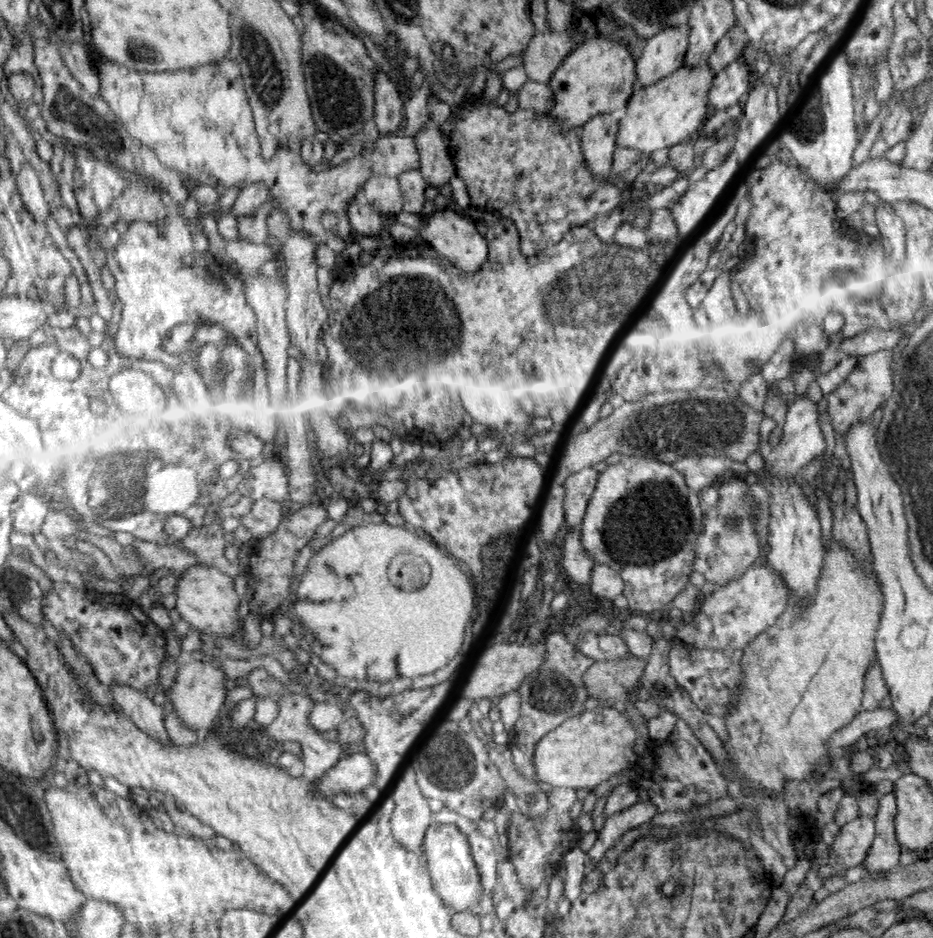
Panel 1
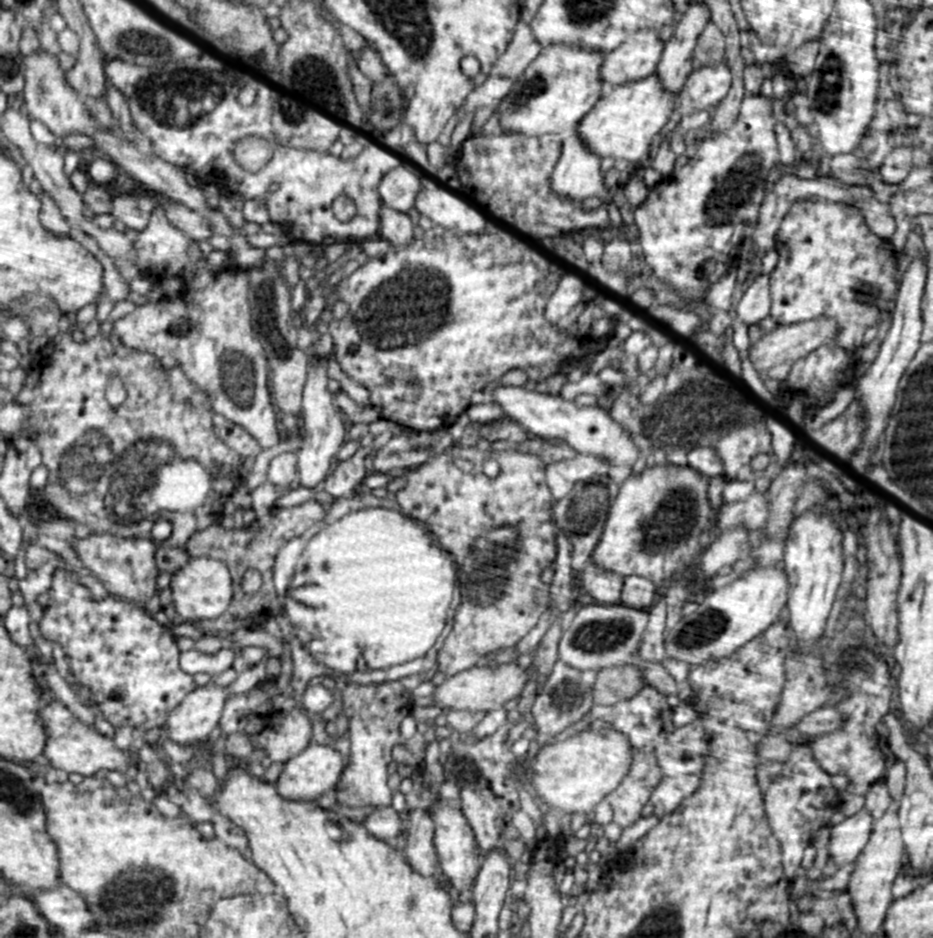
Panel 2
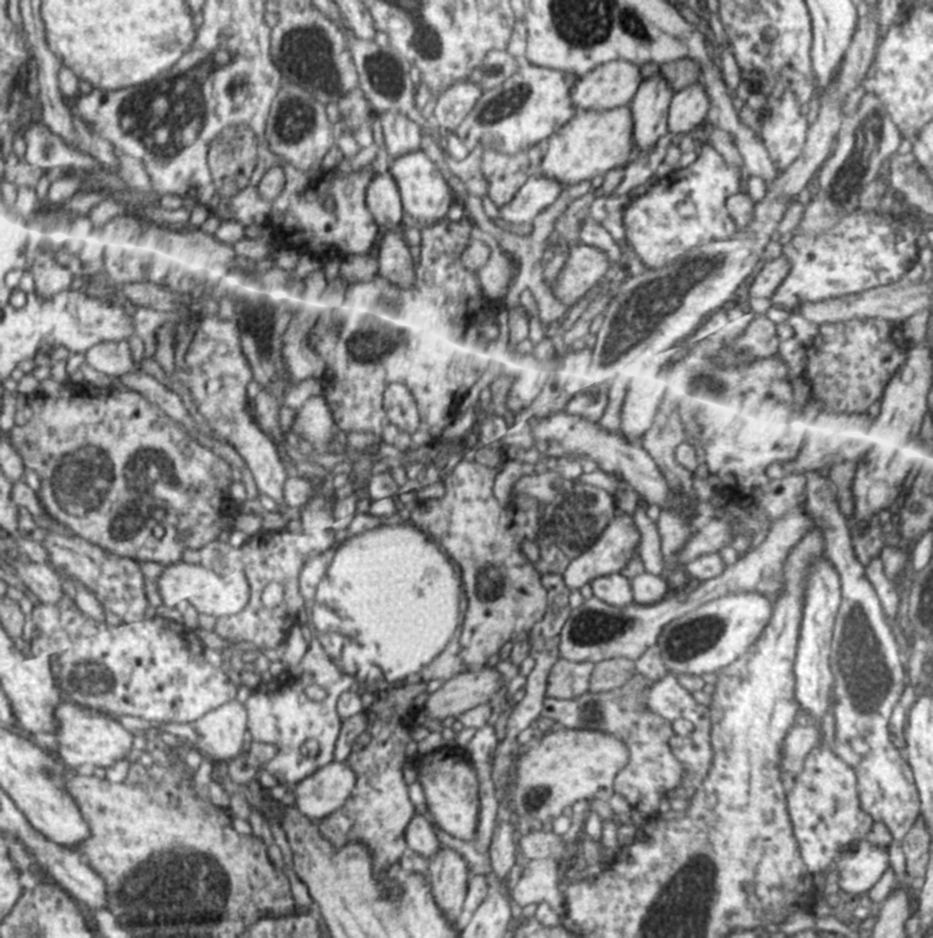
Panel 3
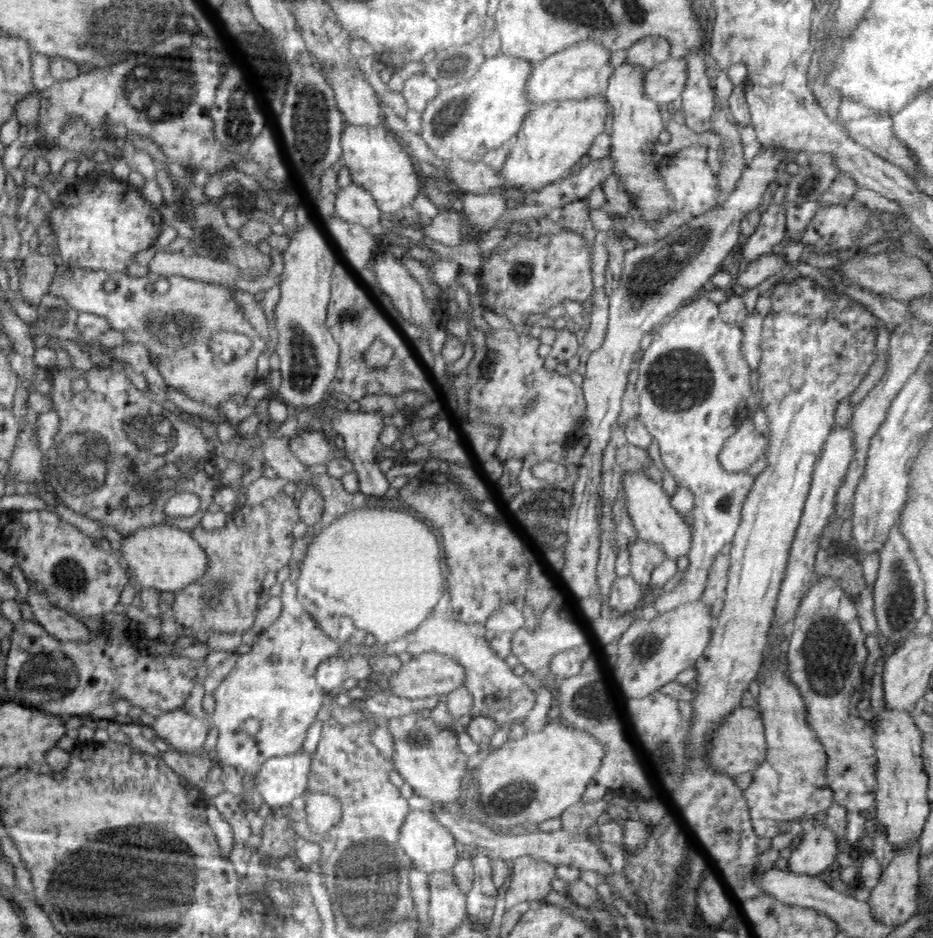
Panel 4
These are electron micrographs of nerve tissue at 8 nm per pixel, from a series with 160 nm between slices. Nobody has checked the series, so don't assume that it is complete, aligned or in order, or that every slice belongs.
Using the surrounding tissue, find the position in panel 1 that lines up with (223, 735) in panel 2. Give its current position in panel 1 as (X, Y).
(224, 743)

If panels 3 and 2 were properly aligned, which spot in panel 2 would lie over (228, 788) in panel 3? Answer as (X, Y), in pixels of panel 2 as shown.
(194, 785)

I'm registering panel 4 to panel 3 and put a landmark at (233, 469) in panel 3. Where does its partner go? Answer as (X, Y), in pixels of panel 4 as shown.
(226, 435)

